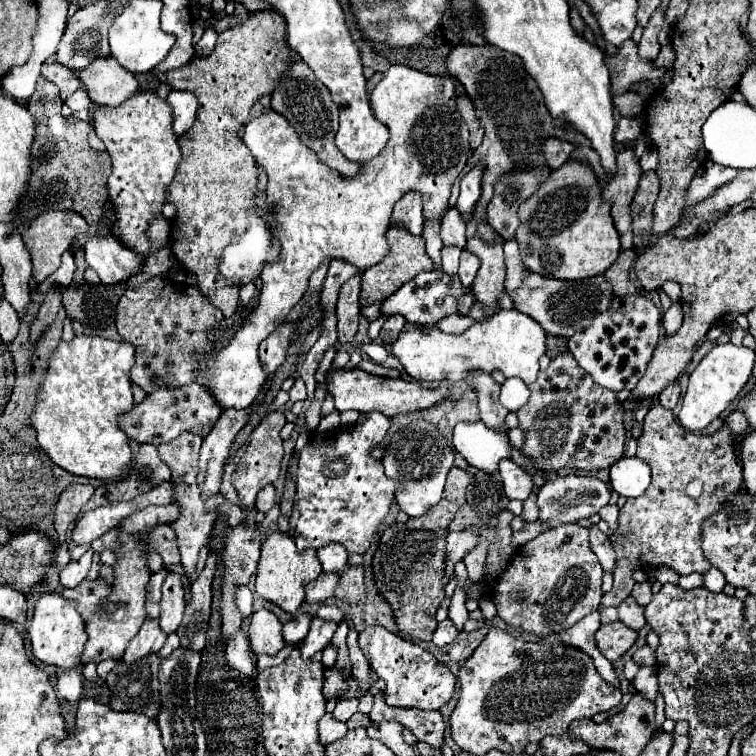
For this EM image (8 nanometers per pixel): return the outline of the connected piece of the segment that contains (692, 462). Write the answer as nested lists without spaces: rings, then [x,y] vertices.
[[[655,405],[647,415],[645,415],[645,425],[643,433],[639,437],[639,447],[637,447],[637,457],[643,459],[651,467],[651,485],[641,497],[627,499],[625,507],[619,509],[619,521],[615,529],[609,529],[609,541],[613,545],[613,551],[617,555],[615,571],[613,571],[613,589],[603,595],[601,605],[599,605],[599,615],[601,623],[613,623],[617,621],[617,605],[631,593],[633,589],[633,571],[647,567],[669,567],[679,575],[689,575],[689,573],[707,573],[707,567],[711,567],[709,559],[705,557],[701,549],[701,531],[705,519],[715,515],[723,503],[727,503],[741,487],[743,481],[743,465],[739,461],[739,449],[735,447],[735,439],[739,439],[731,429],[729,423],[723,421],[723,427],[705,437],[705,435],[695,435],[687,431],[685,427],[679,425],[675,415],[661,405]]]

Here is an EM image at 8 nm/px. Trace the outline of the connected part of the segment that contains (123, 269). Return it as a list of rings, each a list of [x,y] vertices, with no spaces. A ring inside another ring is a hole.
[[[85,235],[87,265],[101,277],[101,283],[113,285],[141,271],[141,259],[131,249],[125,249],[111,235]]]

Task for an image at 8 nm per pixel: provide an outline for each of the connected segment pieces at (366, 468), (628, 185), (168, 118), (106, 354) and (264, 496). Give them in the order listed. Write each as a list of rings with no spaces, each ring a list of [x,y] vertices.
[[[377,411],[367,415],[367,421],[363,425],[355,425],[347,431],[333,431],[325,435],[313,437],[301,451],[299,451],[299,475],[297,475],[297,499],[299,499],[299,511],[301,517],[297,521],[297,527],[293,531],[293,539],[297,543],[297,549],[319,549],[321,545],[327,545],[331,541],[339,541],[349,553],[365,553],[377,527],[383,523],[385,515],[389,513],[389,505],[395,497],[397,483],[387,479],[383,473],[381,461],[373,459],[369,455],[371,447],[377,445],[383,435],[389,429],[389,417],[379,415]]]
[[[625,149],[617,155],[617,173],[603,189],[603,199],[611,201],[611,217],[615,221],[615,229],[621,237],[621,251],[633,247],[633,233],[631,233],[631,219],[629,219],[629,205],[637,191],[641,179],[641,167],[633,157],[631,149]]]
[[[137,91],[117,107],[99,105],[93,111],[93,127],[113,159],[113,173],[109,177],[109,197],[117,211],[113,235],[147,257],[153,253],[145,237],[147,223],[161,213],[165,189],[173,181],[175,167],[181,159],[181,149],[173,135],[173,109],[157,93]]]
[[[75,335],[73,341],[61,341],[53,351],[43,383],[39,385],[37,405],[31,413],[31,423],[37,431],[37,441],[41,449],[49,455],[53,463],[63,467],[73,475],[95,477],[95,479],[115,479],[131,463],[129,439],[117,423],[117,415],[133,407],[129,369],[135,363],[135,347],[127,341],[111,341],[99,335]]]
[[[267,485],[267,487],[263,487],[263,491],[259,491],[255,509],[267,513],[273,505],[275,505],[275,489],[273,489],[273,485]]]

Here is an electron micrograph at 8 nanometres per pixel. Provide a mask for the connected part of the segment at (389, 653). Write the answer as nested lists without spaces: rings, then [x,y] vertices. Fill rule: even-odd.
[[[373,625],[359,633],[359,645],[369,659],[371,669],[377,677],[385,679],[385,699],[395,707],[417,707],[417,709],[439,709],[451,699],[455,677],[447,665],[437,661],[417,643],[405,641],[385,627]]]

